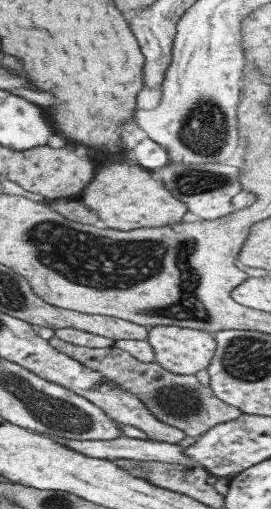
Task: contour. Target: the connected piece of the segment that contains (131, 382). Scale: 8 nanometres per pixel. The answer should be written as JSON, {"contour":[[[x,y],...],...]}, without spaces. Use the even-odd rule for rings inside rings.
{"contour":[[[53,336],[49,342],[57,351],[80,361],[93,371],[102,373],[114,386],[118,385],[121,389],[129,390],[140,398],[157,420],[177,427],[186,436],[199,439],[213,426],[234,421],[242,414],[239,408],[221,401],[210,386],[201,384],[195,374],[179,375],[167,371],[155,361],[143,363],[130,353],[114,346],[106,348],[79,347],[67,343],[57,336]]]}

